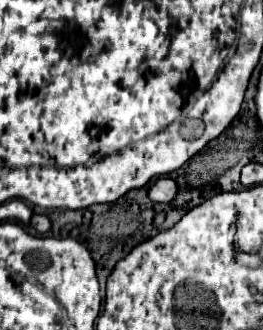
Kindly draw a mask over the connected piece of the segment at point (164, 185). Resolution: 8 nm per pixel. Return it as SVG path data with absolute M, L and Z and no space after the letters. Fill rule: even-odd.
M158 177L148 189L148 197L156 203L170 203L176 193L178 193L178 187L170 177Z

